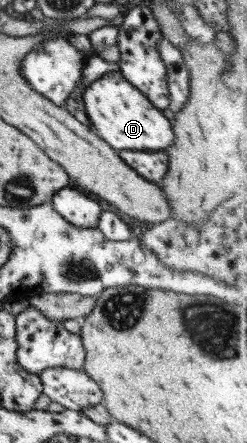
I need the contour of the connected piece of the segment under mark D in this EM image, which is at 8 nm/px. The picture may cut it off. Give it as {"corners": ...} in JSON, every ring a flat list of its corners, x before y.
{"corners":[[119,71,105,72,81,91,82,104,91,128,116,150,168,151,173,141,170,122,136,90]]}

